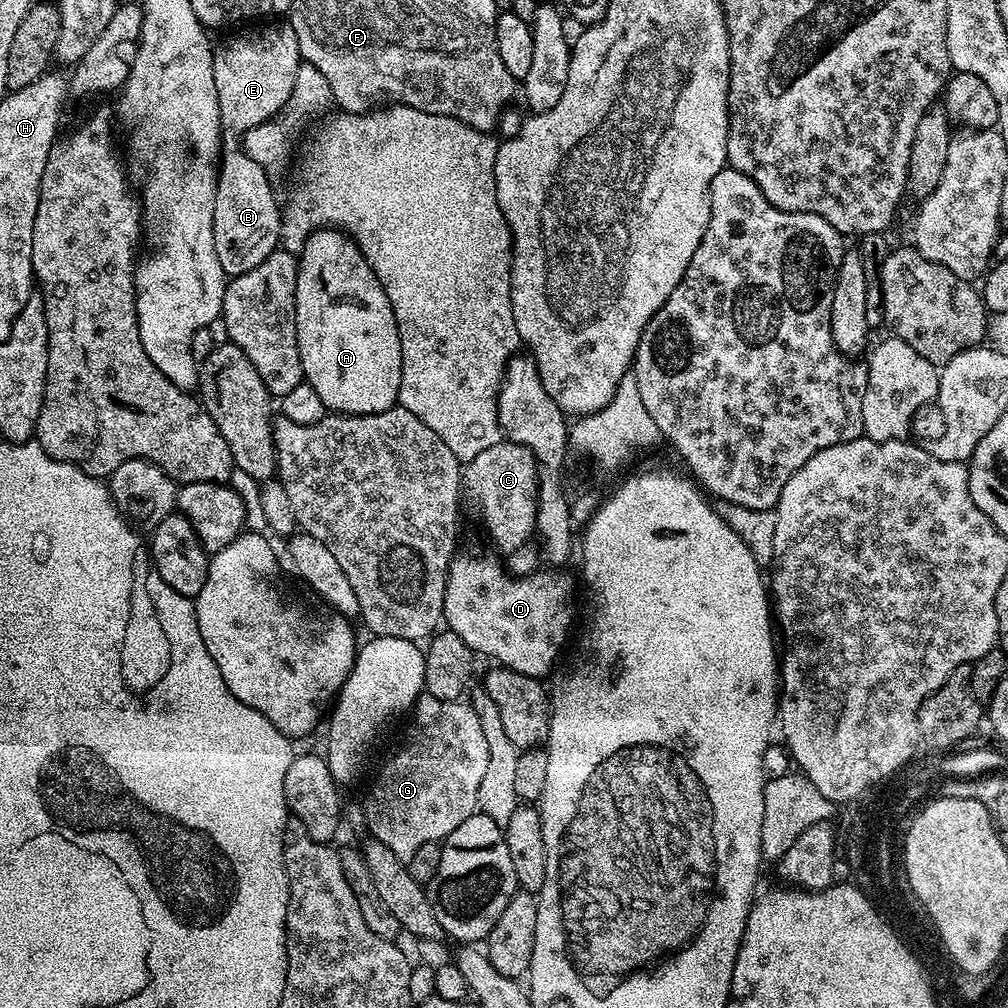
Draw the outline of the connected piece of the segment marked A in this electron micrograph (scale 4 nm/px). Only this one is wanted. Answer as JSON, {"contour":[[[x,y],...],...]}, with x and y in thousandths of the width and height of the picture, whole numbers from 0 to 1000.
{"contour":[[[315,226],[306,238],[300,250],[297,251],[296,280],[294,281],[294,326],[296,327],[296,351],[300,355],[300,367],[305,381],[315,387],[319,399],[333,411],[348,411],[362,413],[368,409],[381,409],[394,400],[397,392],[397,376],[399,375],[399,343],[395,331],[395,319],[391,315],[391,308],[387,304],[387,296],[383,296],[383,288],[379,288],[379,280],[371,272],[367,260],[352,238],[344,230],[336,226]]]}

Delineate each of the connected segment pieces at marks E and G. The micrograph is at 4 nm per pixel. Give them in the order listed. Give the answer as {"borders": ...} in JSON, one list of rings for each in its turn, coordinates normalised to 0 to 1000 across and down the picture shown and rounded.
{"borders":[[[[289,23],[266,26],[254,32],[236,36],[218,45],[211,53],[213,58],[213,87],[223,124],[241,133],[258,123],[269,120],[271,115],[291,96],[295,70],[300,57],[298,43]]],[[[421,688],[412,695],[409,706],[409,727],[401,734],[401,739],[390,750],[381,754],[381,759],[373,766],[373,775],[365,786],[365,799],[361,806],[365,809],[368,828],[380,839],[385,839],[395,852],[404,854],[411,843],[423,835],[438,835],[462,812],[473,805],[474,780],[482,769],[484,741],[482,728],[478,728],[478,716],[470,708],[467,697],[456,694],[436,694]]]]}

